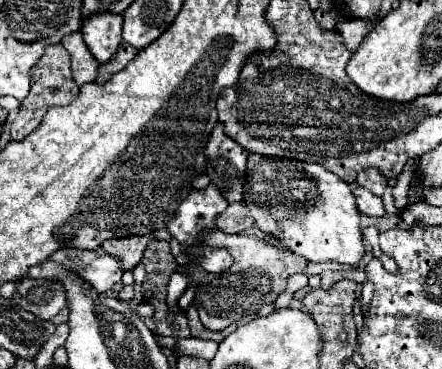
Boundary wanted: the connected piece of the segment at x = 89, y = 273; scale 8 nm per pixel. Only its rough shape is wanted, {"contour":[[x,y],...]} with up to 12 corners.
{"contour":[[111,255],[97,257],[81,275],[97,293],[121,281]]}

